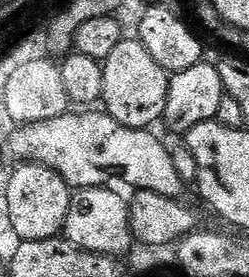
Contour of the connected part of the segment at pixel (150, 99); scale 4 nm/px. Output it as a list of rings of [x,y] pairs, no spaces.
[[[125,39],[114,47],[114,51],[102,62],[102,102],[103,112],[110,114],[122,127],[135,129],[153,128],[155,121],[159,122],[166,111],[166,95],[168,94],[168,79],[170,74],[158,63],[154,63],[150,51],[142,47],[139,39]]]

